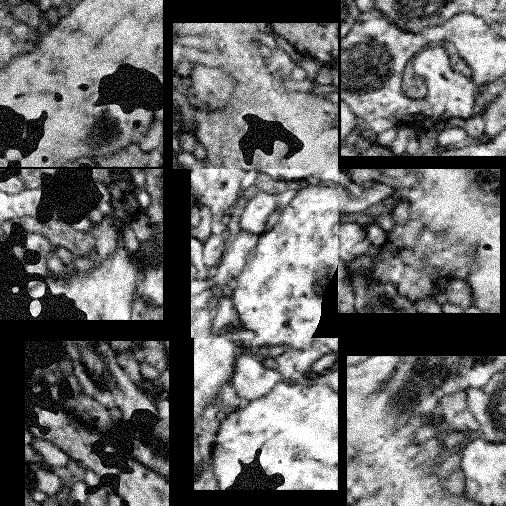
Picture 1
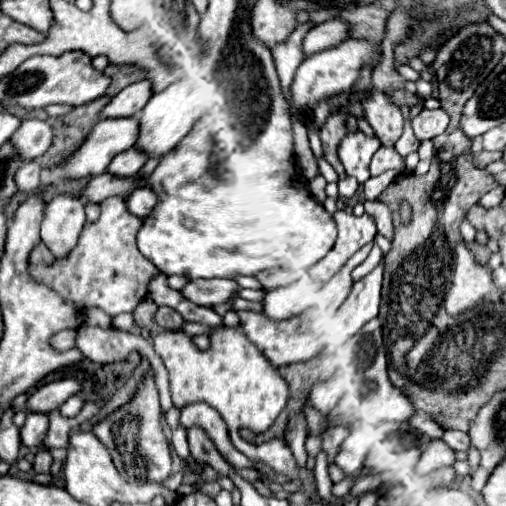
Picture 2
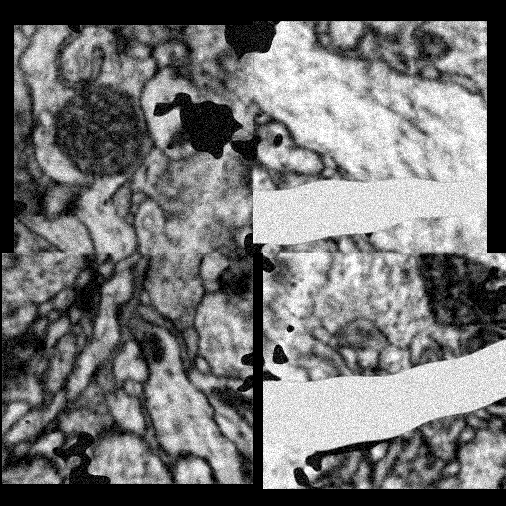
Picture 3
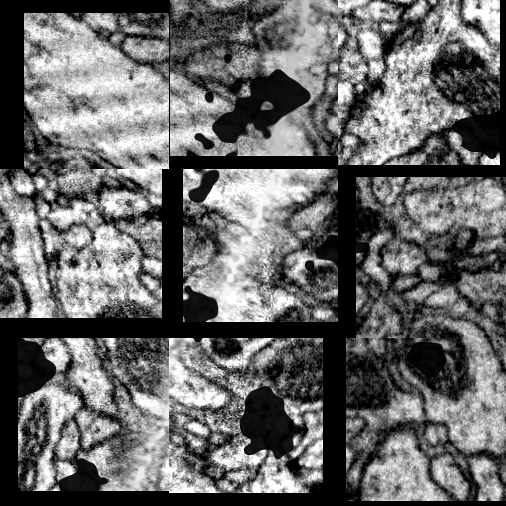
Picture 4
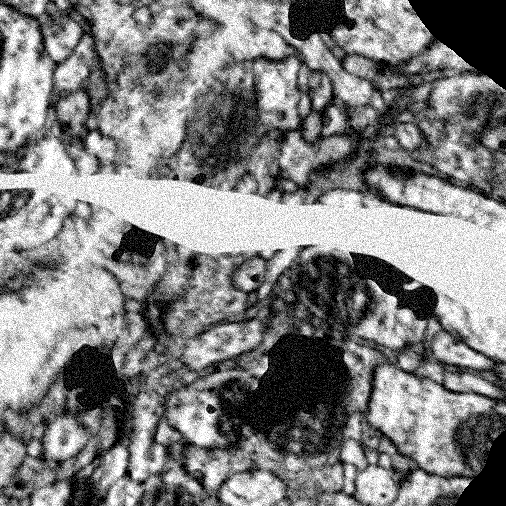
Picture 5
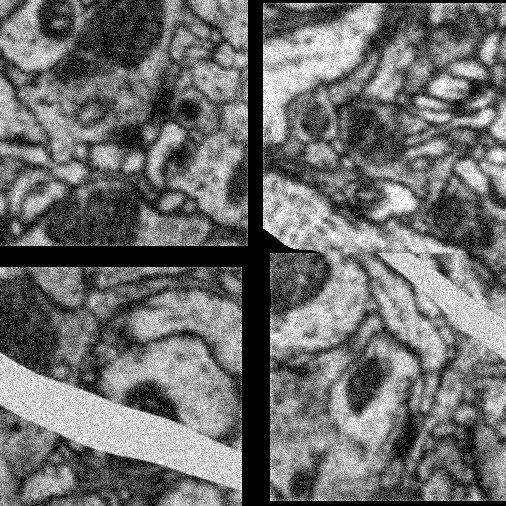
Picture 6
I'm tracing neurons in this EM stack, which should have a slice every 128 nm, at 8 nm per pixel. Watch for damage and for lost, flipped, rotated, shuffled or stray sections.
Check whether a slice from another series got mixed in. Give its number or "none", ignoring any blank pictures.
2

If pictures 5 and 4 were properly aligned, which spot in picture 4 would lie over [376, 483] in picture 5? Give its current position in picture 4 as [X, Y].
[289, 467]

